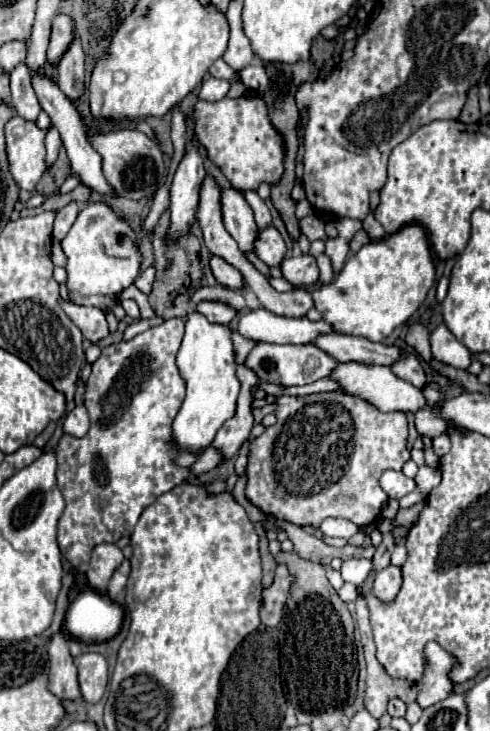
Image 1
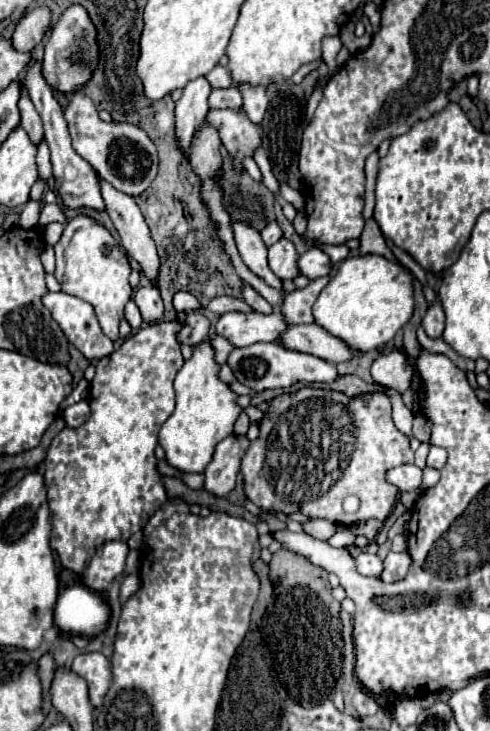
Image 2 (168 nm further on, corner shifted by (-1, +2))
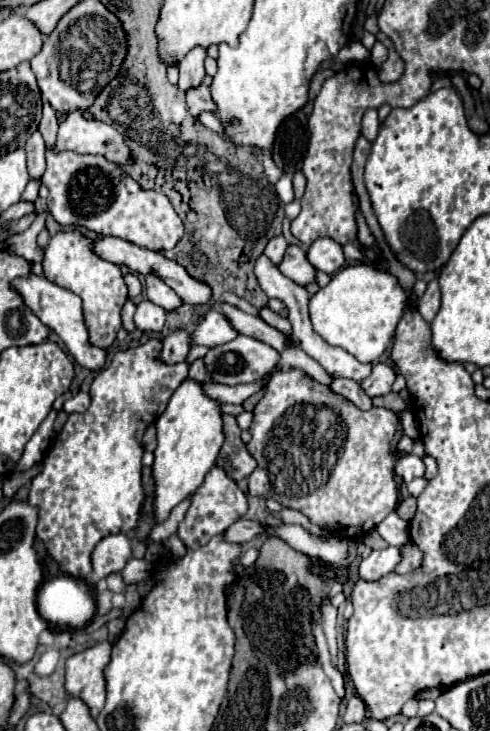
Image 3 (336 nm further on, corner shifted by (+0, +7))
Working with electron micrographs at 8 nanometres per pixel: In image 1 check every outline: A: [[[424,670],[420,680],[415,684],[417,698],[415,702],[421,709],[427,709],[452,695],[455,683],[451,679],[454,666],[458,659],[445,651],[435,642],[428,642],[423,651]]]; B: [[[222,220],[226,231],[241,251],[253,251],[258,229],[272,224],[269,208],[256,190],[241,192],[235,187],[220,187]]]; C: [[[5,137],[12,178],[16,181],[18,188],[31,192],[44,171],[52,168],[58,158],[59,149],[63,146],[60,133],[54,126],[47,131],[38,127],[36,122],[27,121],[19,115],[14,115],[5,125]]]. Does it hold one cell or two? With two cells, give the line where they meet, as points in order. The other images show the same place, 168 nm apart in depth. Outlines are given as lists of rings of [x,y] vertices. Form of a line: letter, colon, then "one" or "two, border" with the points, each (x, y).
A: one
B: two, border (243, 192), (243, 198), (250, 207), (254, 222), (258, 228)
C: two, border (48, 131), (44, 138), (45, 164), (47, 167)

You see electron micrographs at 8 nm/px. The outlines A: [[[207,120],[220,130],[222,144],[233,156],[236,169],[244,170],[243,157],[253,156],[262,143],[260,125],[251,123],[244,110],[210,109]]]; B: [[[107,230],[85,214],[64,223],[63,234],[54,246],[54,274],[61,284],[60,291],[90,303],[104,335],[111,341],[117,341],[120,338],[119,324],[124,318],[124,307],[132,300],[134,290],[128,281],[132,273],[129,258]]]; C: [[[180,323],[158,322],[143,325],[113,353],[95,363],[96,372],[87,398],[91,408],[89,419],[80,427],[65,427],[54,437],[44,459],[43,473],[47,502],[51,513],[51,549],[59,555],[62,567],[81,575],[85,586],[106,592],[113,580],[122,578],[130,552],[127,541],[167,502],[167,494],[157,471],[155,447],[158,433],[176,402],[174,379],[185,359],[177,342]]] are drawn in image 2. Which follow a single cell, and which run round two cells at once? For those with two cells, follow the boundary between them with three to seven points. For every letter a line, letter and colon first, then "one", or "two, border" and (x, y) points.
A: one
B: one
C: two, border (126, 542), (124, 540), (105, 541), (89, 558), (89, 562), (81, 575)

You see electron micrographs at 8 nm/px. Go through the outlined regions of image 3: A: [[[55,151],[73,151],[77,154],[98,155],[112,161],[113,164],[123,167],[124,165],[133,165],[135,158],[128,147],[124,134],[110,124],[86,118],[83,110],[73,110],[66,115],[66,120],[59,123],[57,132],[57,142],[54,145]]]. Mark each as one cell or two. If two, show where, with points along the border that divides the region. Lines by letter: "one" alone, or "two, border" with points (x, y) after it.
A: one

